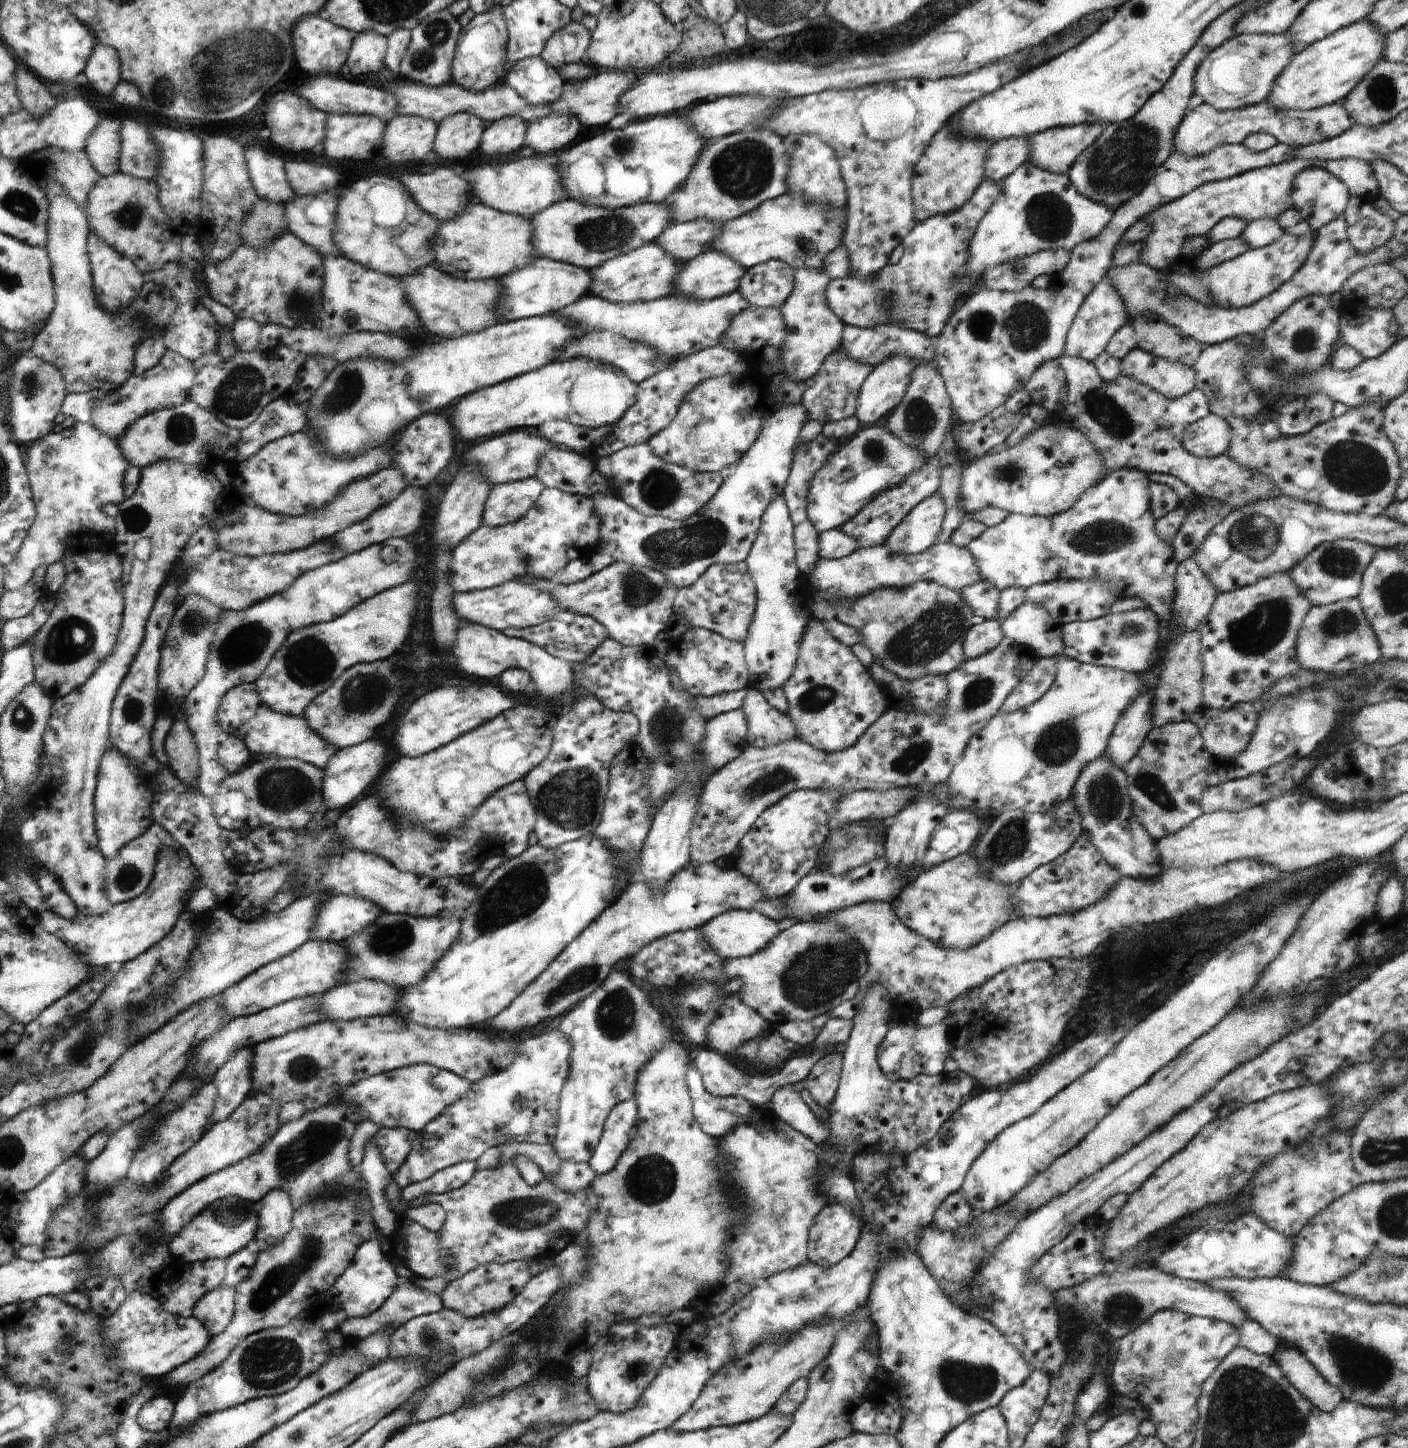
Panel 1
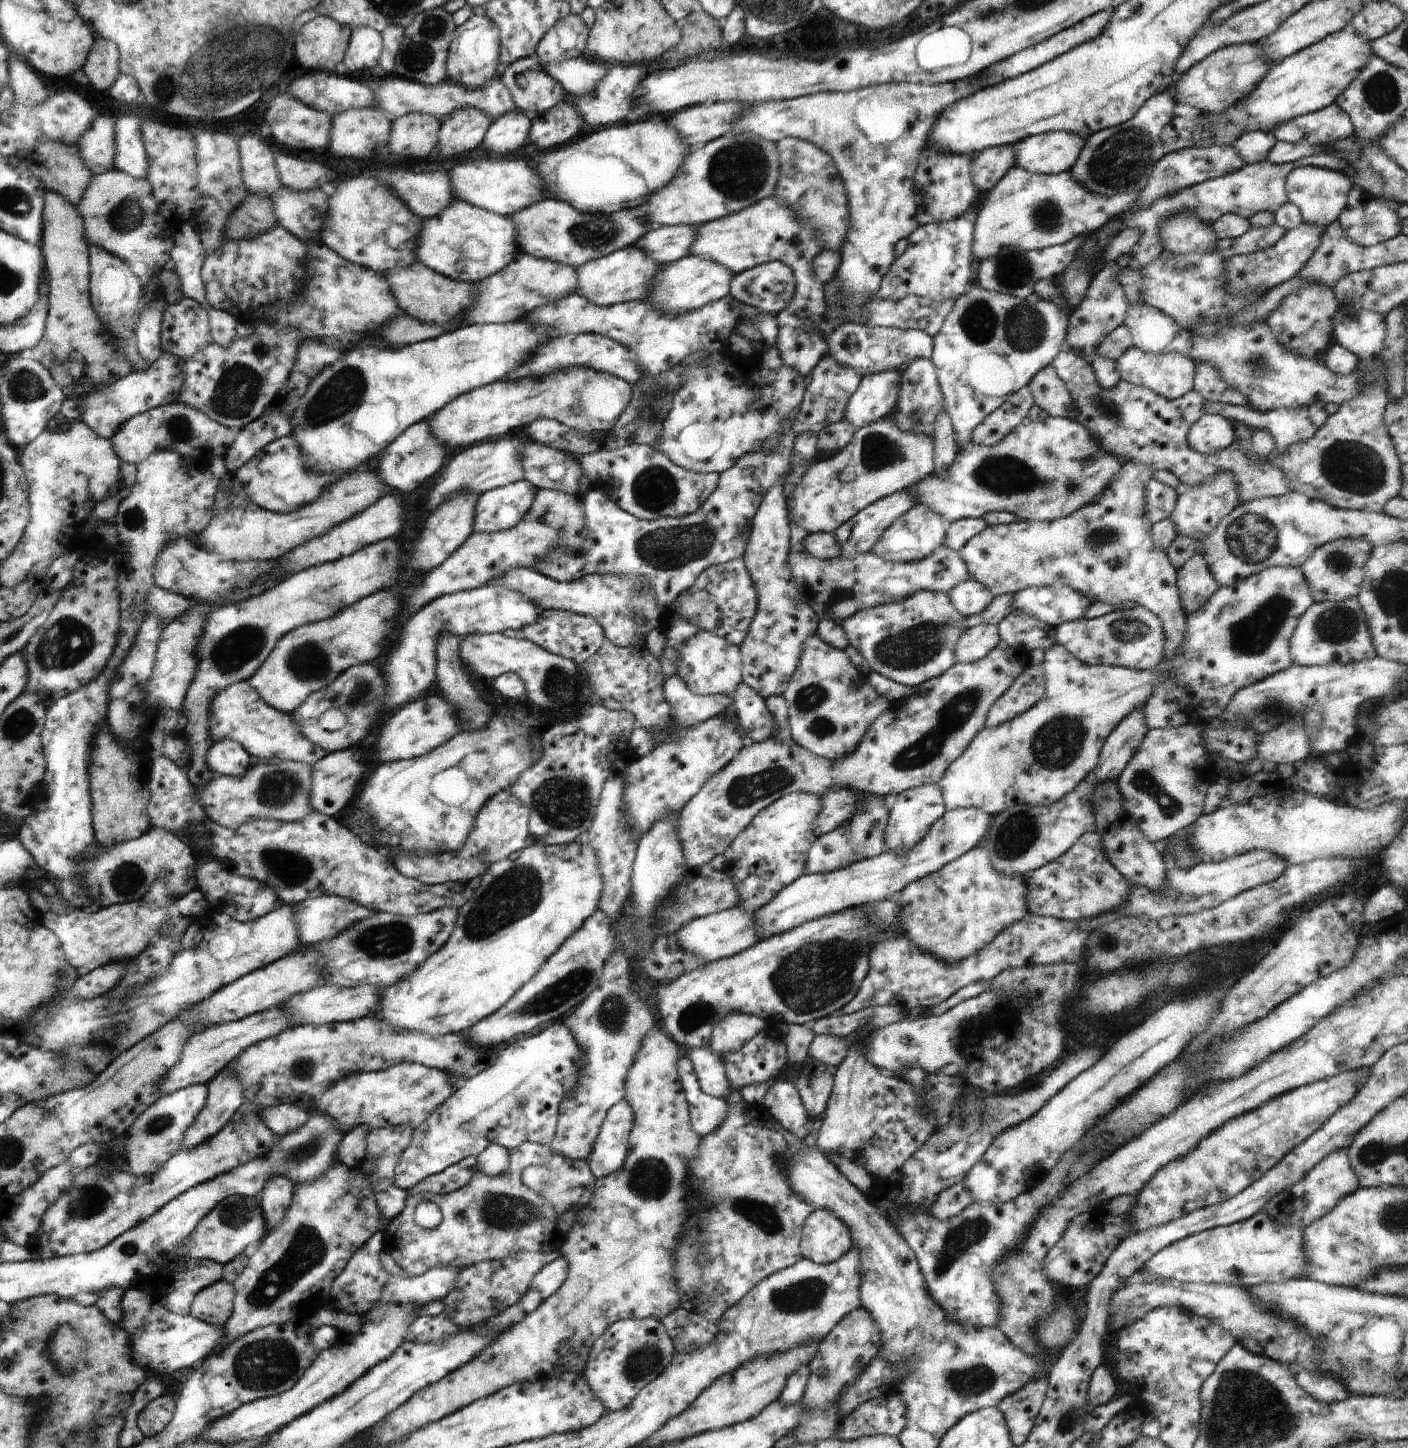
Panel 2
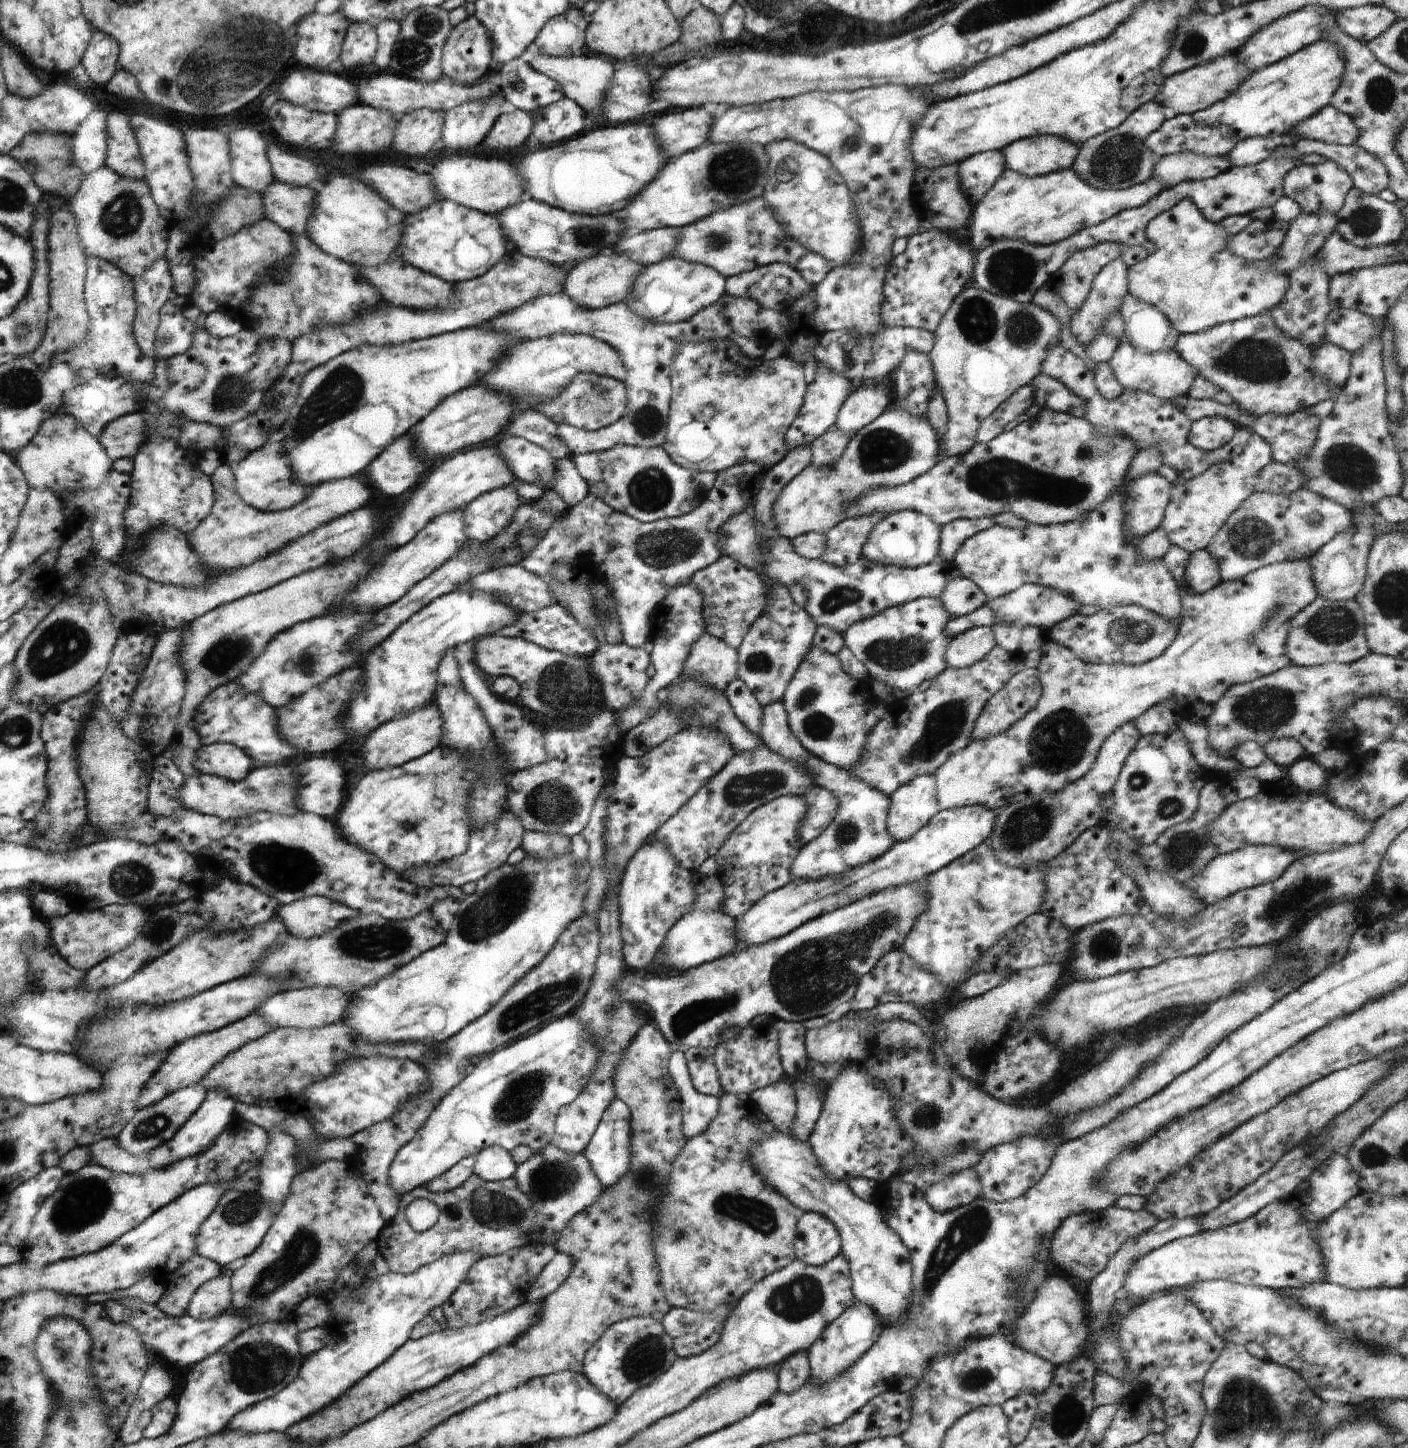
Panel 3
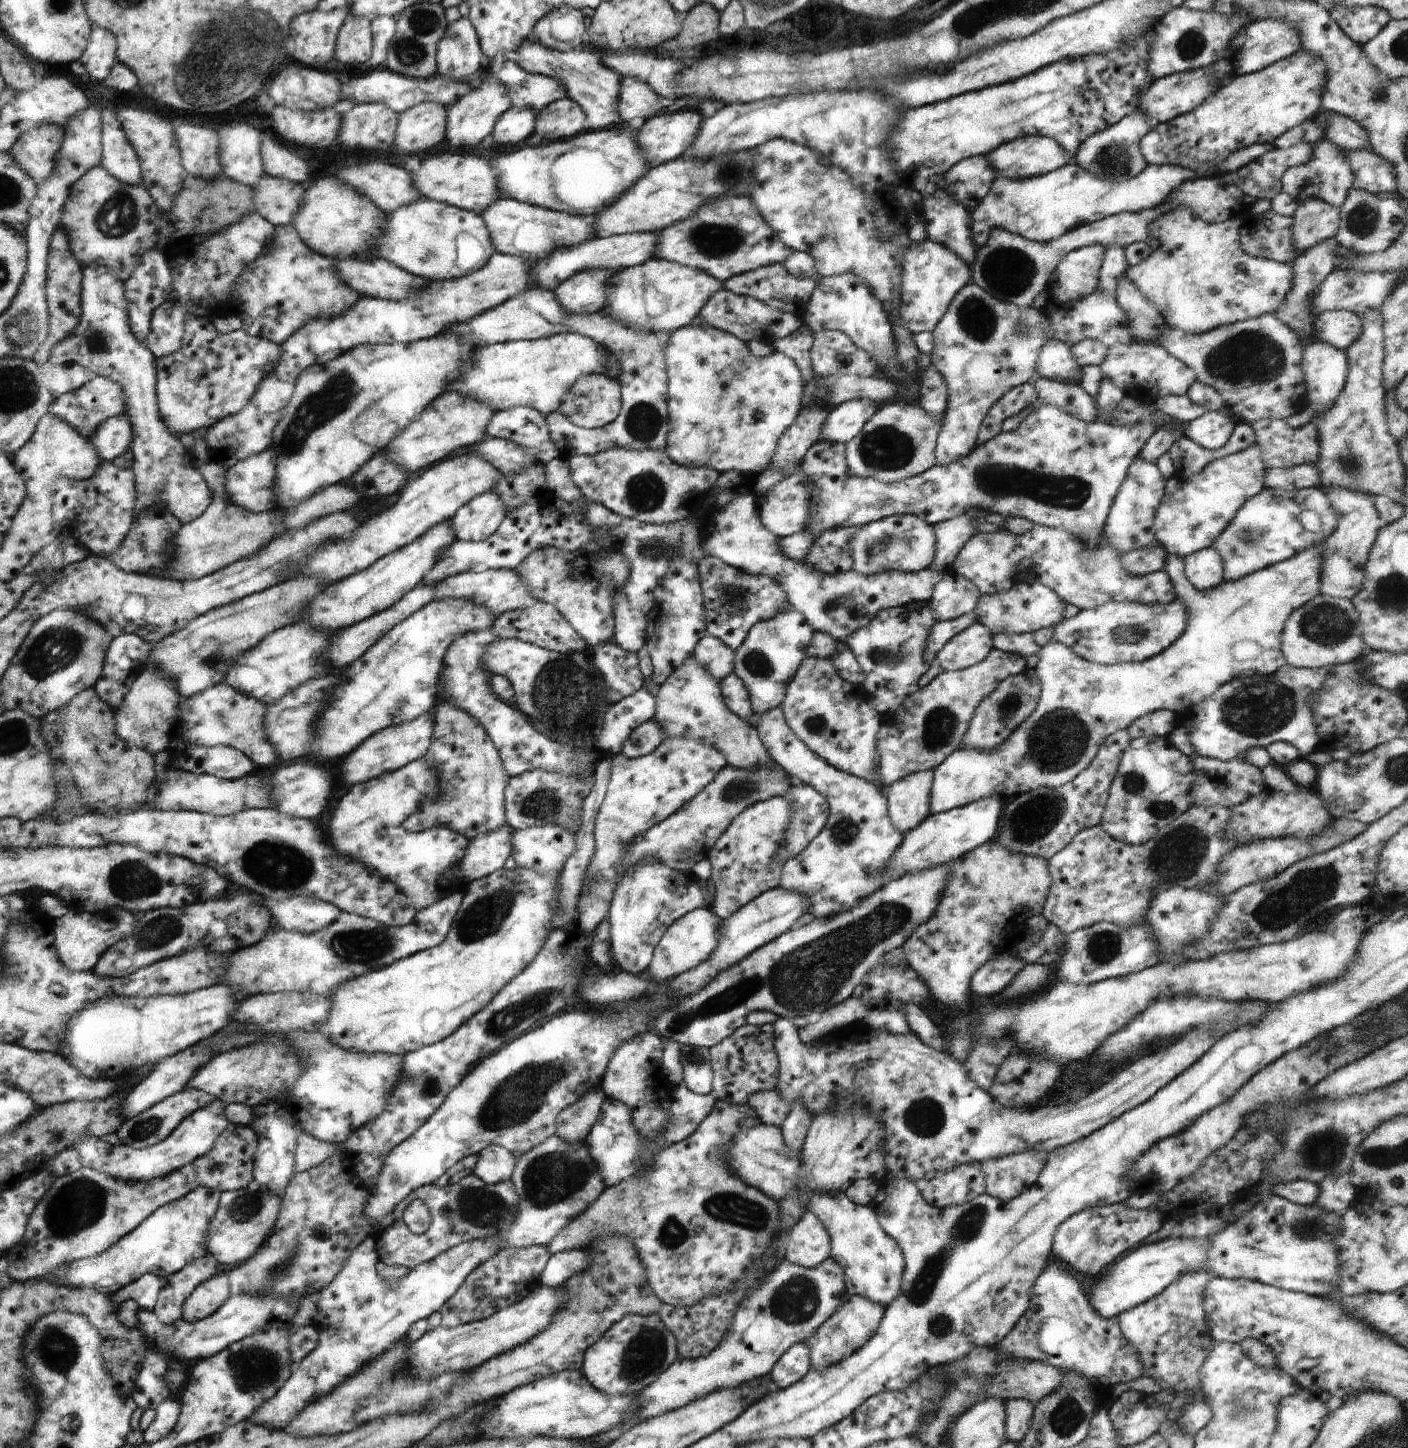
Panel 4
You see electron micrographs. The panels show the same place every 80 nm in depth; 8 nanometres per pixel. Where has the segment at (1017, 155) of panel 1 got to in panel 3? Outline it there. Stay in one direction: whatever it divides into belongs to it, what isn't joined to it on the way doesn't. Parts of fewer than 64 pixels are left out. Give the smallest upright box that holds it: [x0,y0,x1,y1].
[959,151,1006,206]

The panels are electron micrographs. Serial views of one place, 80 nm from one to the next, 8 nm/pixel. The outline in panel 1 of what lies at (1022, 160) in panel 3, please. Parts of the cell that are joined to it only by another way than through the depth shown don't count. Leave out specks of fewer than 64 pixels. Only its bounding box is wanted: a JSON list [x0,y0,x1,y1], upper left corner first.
[1028,123,1104,175]

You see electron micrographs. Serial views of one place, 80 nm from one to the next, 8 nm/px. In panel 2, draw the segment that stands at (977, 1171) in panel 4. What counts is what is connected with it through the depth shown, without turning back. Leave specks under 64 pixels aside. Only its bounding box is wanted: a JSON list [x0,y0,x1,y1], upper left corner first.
[931,1181,973,1221]

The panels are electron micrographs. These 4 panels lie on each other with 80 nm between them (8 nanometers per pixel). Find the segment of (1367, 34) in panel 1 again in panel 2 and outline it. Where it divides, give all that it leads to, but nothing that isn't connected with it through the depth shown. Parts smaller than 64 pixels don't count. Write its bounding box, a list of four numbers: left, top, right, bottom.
[1159,27,1374,153]

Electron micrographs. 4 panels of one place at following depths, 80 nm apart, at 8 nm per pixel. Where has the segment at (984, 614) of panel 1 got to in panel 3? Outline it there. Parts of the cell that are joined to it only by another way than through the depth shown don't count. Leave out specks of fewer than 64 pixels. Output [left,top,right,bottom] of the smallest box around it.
[938,576,987,618]

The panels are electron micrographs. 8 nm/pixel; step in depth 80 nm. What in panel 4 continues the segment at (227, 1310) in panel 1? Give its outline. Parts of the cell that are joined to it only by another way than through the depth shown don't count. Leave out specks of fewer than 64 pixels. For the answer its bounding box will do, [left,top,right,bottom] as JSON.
[183,1274,230,1322]

